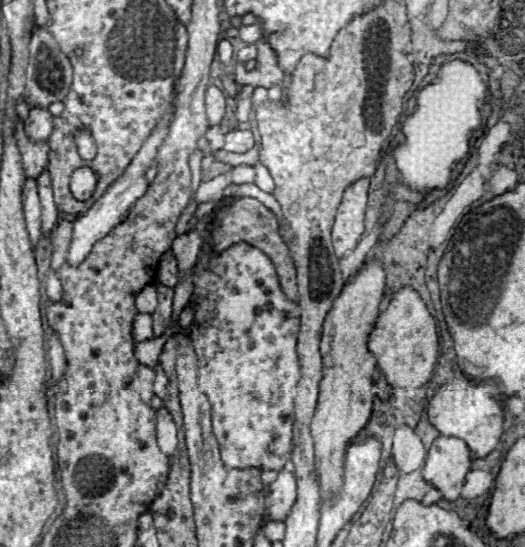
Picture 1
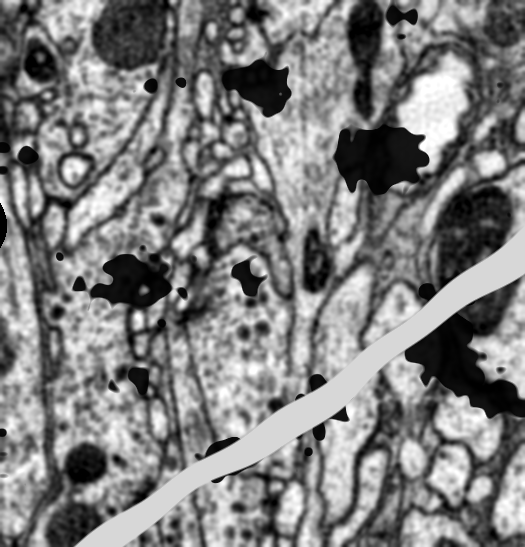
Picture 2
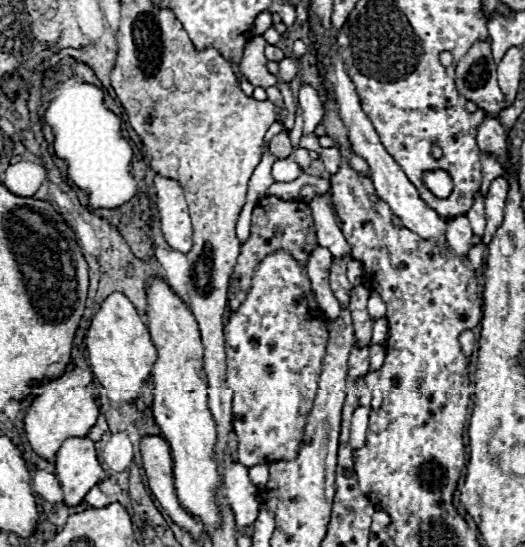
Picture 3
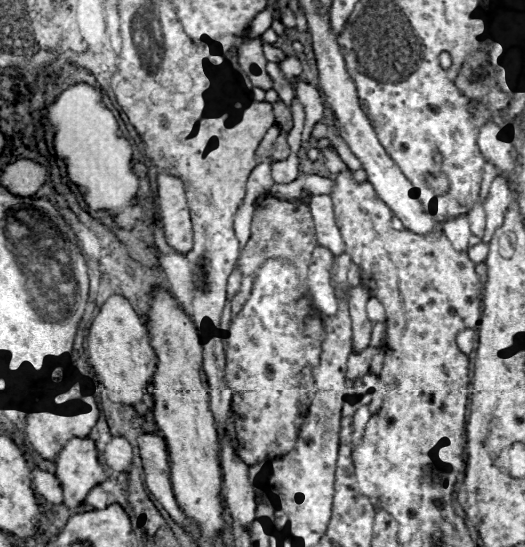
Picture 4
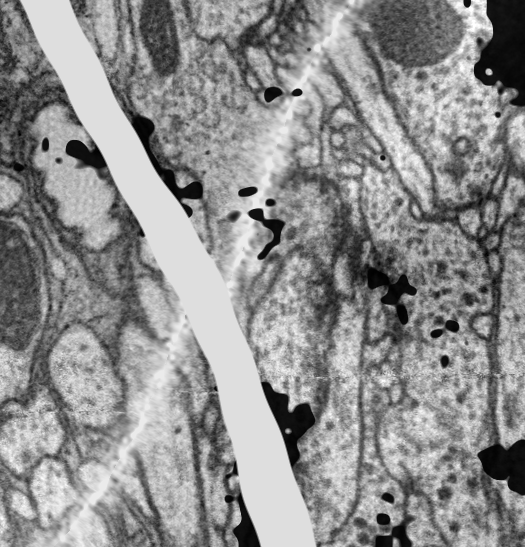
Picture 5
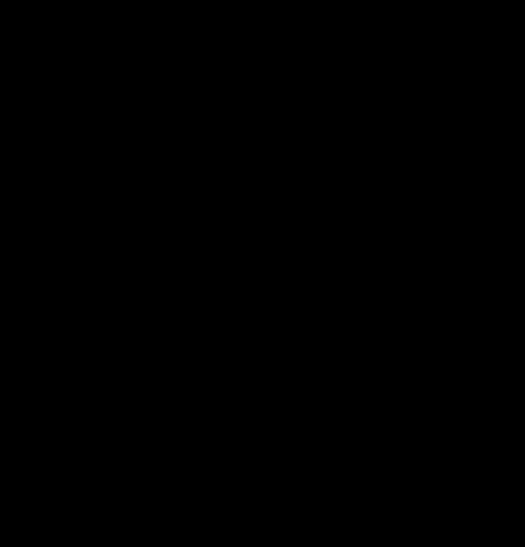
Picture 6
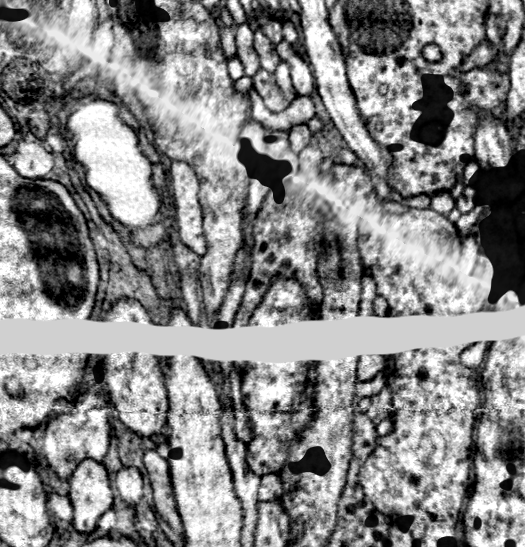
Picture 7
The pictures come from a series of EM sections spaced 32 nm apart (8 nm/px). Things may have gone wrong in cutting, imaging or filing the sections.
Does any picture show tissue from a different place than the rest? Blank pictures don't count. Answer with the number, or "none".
none

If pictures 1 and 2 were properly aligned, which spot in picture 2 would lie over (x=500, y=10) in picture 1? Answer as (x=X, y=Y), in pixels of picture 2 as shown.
(x=493, y=1)

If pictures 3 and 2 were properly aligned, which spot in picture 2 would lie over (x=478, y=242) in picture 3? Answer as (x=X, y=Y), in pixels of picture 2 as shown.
(x=36, y=228)

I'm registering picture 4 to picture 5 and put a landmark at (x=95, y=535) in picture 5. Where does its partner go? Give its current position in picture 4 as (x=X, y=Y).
(x=118, y=533)

